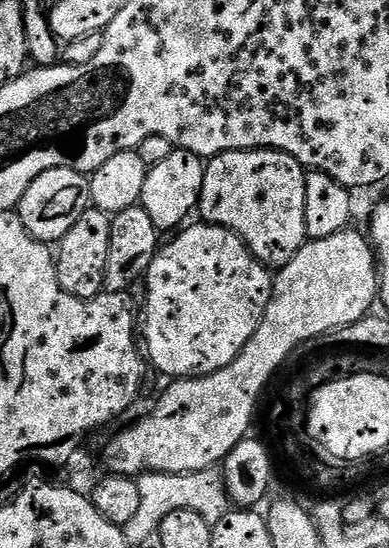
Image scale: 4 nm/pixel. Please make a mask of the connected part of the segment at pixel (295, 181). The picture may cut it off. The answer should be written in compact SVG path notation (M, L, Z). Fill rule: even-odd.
M224 150L221 154L216 154L213 158L205 162L205 175L203 176L203 188L201 189L201 201L199 203L199 214L202 214L204 221L211 226L222 226L235 236L243 240L245 247L259 259L263 265L270 268L280 268L285 266L299 253L307 241L307 224L303 216L303 204L307 200L307 188L305 187L305 176L307 170L301 163L291 156L287 156L281 150Z

